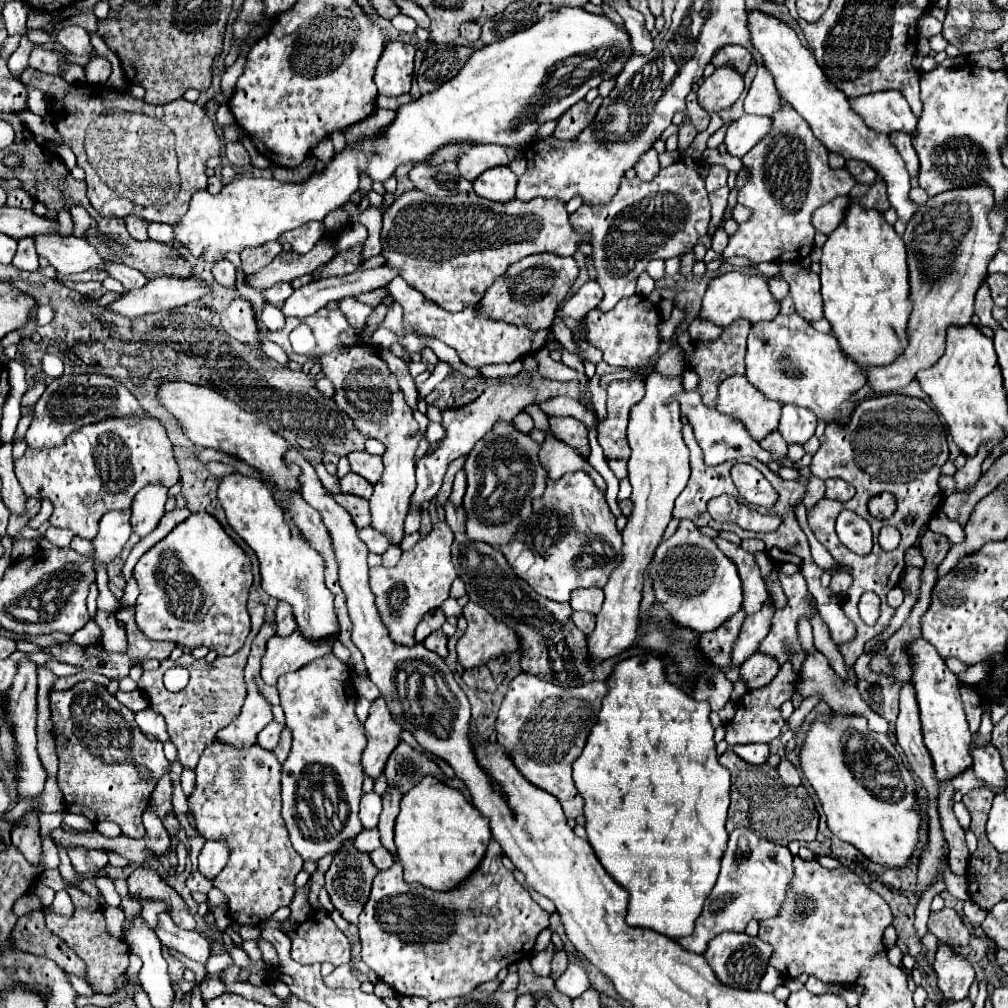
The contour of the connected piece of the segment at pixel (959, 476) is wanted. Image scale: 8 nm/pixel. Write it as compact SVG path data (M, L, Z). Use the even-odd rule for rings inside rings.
M981 445L981 449L977 451L977 455L975 457L969 457L967 463L955 473L957 491L963 491L963 489L971 487L981 477L981 463L987 459L987 455L989 455L987 445Z

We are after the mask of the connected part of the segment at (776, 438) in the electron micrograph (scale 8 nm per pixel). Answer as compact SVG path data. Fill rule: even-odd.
M771 431L771 433L761 441L761 445L763 445L767 451L771 451L773 455L777 455L777 457L787 453L787 441L781 437L779 431Z

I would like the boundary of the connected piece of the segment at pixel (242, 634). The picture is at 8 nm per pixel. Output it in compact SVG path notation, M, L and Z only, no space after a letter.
M193 513L179 523L165 539L153 545L135 565L133 577L139 585L139 599L135 605L135 621L139 629L155 641L173 641L183 647L207 647L219 657L237 653L249 635L251 621L247 613L249 587L253 583L249 555L225 533L221 523L207 513Z

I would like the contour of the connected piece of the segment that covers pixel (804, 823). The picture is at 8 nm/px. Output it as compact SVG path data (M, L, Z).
M727 749L719 763L731 771L731 807L727 817L727 831L731 833L737 827L751 829L757 837L767 841L787 845L791 841L813 841L817 835L819 813L809 791L799 785L789 789L781 785L777 771L769 765L749 765L733 749Z

